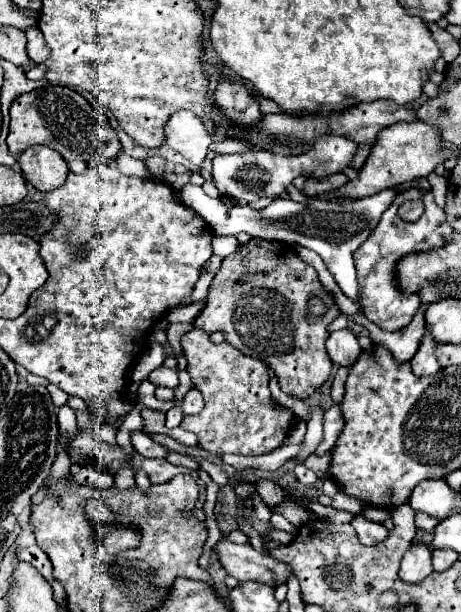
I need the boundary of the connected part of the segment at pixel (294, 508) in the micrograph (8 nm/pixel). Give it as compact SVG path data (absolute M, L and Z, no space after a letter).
M289 497L279 507L270 510L283 514L284 517L297 528L305 525L310 520L307 510L297 505L293 500L289 500Z

